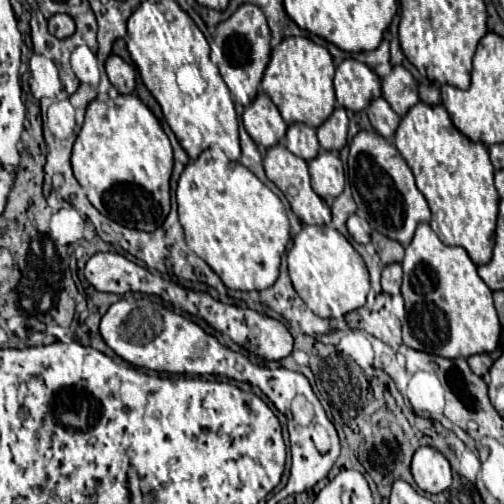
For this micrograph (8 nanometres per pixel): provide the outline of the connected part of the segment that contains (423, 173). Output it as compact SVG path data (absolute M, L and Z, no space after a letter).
M418 102L402 116L394 134L394 144L414 172L416 186L432 210L432 230L444 244L462 246L476 266L486 264L492 256L500 200L494 188L494 166L488 148L482 142L466 138L452 124L442 104L426 102Z

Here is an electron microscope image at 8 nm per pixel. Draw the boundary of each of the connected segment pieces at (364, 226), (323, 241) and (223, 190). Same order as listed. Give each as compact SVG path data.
M352 214L346 224L348 224L350 236L352 236L356 242L360 242L360 244L368 244L368 242L370 242L370 232L372 232L372 228L370 228L370 224L368 224L366 220L362 220L360 216Z
M302 226L288 250L288 272L300 298L320 318L340 318L360 308L370 290L368 270L362 256L332 226Z
M206 148L196 160L190 160L176 186L178 218L186 232L186 242L232 290L262 290L278 278L280 258L290 240L290 224L280 198L258 180L246 166L232 162L220 148Z

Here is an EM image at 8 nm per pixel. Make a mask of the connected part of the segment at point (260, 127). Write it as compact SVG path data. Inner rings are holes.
M258 92L258 96L252 100L252 104L244 108L242 124L244 124L246 132L250 134L250 138L256 144L262 144L266 148L280 142L288 128L288 124L282 120L278 108L264 92Z

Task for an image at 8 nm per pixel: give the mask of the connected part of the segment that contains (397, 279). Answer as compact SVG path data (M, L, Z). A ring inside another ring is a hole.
M398 262L384 266L382 270L382 290L388 294L398 294L402 282L402 266Z

